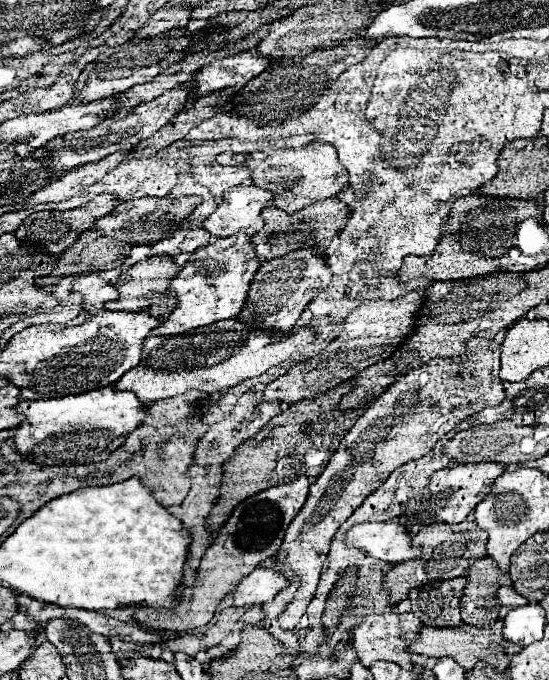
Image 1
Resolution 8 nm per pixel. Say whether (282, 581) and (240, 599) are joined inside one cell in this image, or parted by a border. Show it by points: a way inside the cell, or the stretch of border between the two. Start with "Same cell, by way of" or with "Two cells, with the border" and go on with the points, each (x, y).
Same cell, by way of (260, 587)

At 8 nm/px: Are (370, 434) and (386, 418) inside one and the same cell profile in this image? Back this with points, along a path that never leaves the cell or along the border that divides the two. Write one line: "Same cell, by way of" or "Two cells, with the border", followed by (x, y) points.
Same cell, by way of (380, 429)

